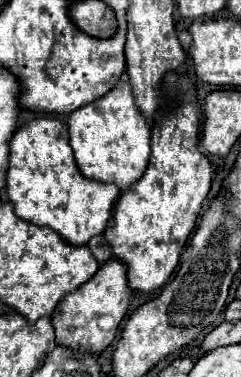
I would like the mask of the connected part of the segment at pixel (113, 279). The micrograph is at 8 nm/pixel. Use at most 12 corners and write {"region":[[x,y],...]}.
{"region":[[106,261],[52,313],[56,345],[100,355],[132,291]]}

